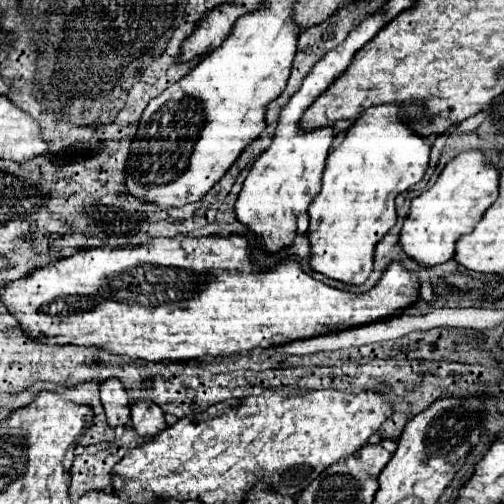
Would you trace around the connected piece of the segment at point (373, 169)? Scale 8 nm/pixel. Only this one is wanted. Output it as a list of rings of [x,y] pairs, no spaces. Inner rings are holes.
[[[393,104],[375,106],[371,110],[365,110],[361,118],[351,126],[351,130],[335,142],[327,158],[321,192],[311,202],[309,212],[307,212],[309,214],[307,236],[311,244],[311,258],[309,258],[311,268],[343,284],[361,286],[369,278],[373,270],[375,246],[397,222],[395,198],[401,192],[413,188],[423,178],[429,166],[429,152],[431,152],[433,138],[415,136],[401,122],[397,114],[399,114],[399,108]]]

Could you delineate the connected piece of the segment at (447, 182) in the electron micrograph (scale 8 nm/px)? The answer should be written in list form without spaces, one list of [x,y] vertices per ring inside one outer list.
[[[471,150],[459,154],[443,168],[441,176],[427,192],[411,200],[409,216],[399,234],[401,250],[423,268],[431,268],[451,260],[455,254],[457,238],[477,226],[479,218],[497,200],[497,190],[499,172],[487,162],[481,152]]]

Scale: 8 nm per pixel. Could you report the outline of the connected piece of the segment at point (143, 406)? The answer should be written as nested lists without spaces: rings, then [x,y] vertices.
[[[139,402],[131,410],[131,426],[143,438],[155,438],[167,428],[163,410],[151,402]]]

